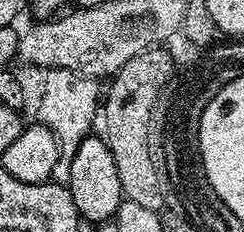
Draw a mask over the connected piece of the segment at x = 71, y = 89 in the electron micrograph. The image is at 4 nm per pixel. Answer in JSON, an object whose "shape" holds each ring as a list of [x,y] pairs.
{"shape":[[[50,68],[43,73],[44,85],[40,88],[40,101],[36,104],[39,123],[45,124],[52,131],[58,142],[58,162],[54,162],[52,180],[67,185],[70,178],[70,162],[74,162],[74,154],[78,146],[93,131],[92,119],[97,119],[98,105],[102,100],[102,88],[95,79],[80,76],[65,68]]]}

